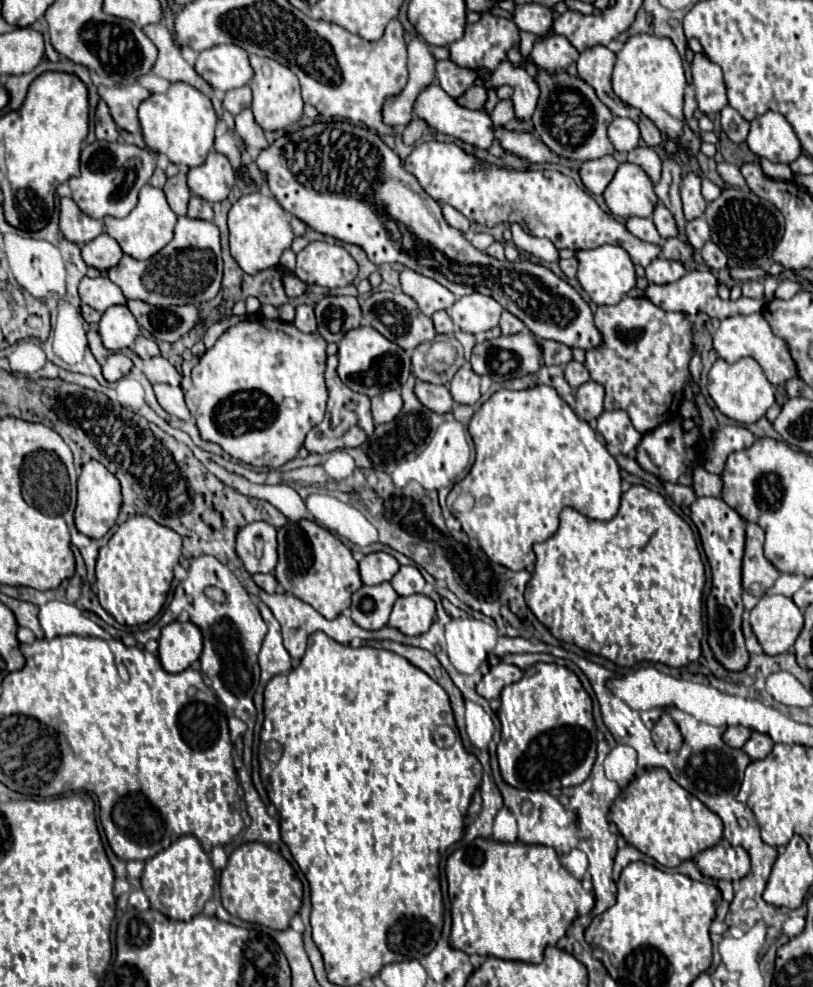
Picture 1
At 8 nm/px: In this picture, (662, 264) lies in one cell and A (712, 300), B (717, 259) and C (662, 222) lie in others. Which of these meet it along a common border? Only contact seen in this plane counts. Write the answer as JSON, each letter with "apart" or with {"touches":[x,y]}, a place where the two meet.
{"A":{"touches":[668,283]},"B":"apart","C":"apart"}

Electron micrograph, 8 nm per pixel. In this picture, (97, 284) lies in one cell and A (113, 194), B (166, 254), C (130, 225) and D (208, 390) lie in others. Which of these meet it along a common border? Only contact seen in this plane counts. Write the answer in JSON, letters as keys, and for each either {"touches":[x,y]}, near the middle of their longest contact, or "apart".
{"A":"apart","B":{"touches":[118,287]},"C":"apart","D":"apart"}

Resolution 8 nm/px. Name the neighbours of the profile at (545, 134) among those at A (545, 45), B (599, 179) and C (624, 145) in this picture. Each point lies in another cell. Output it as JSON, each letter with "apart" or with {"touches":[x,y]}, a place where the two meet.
{"A":{"touches":[549,69]},"B":{"touches":[595,158]},"C":{"touches":[608,136]}}

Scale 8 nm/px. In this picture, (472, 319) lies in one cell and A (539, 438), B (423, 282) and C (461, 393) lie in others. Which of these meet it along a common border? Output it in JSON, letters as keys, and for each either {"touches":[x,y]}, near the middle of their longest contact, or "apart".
{"A":"apart","B":{"touches":[452,304]},"C":"apart"}

